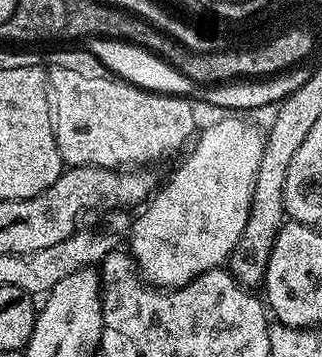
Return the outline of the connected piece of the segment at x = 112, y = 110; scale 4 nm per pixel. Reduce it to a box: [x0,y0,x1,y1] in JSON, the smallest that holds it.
[47,50,198,170]

